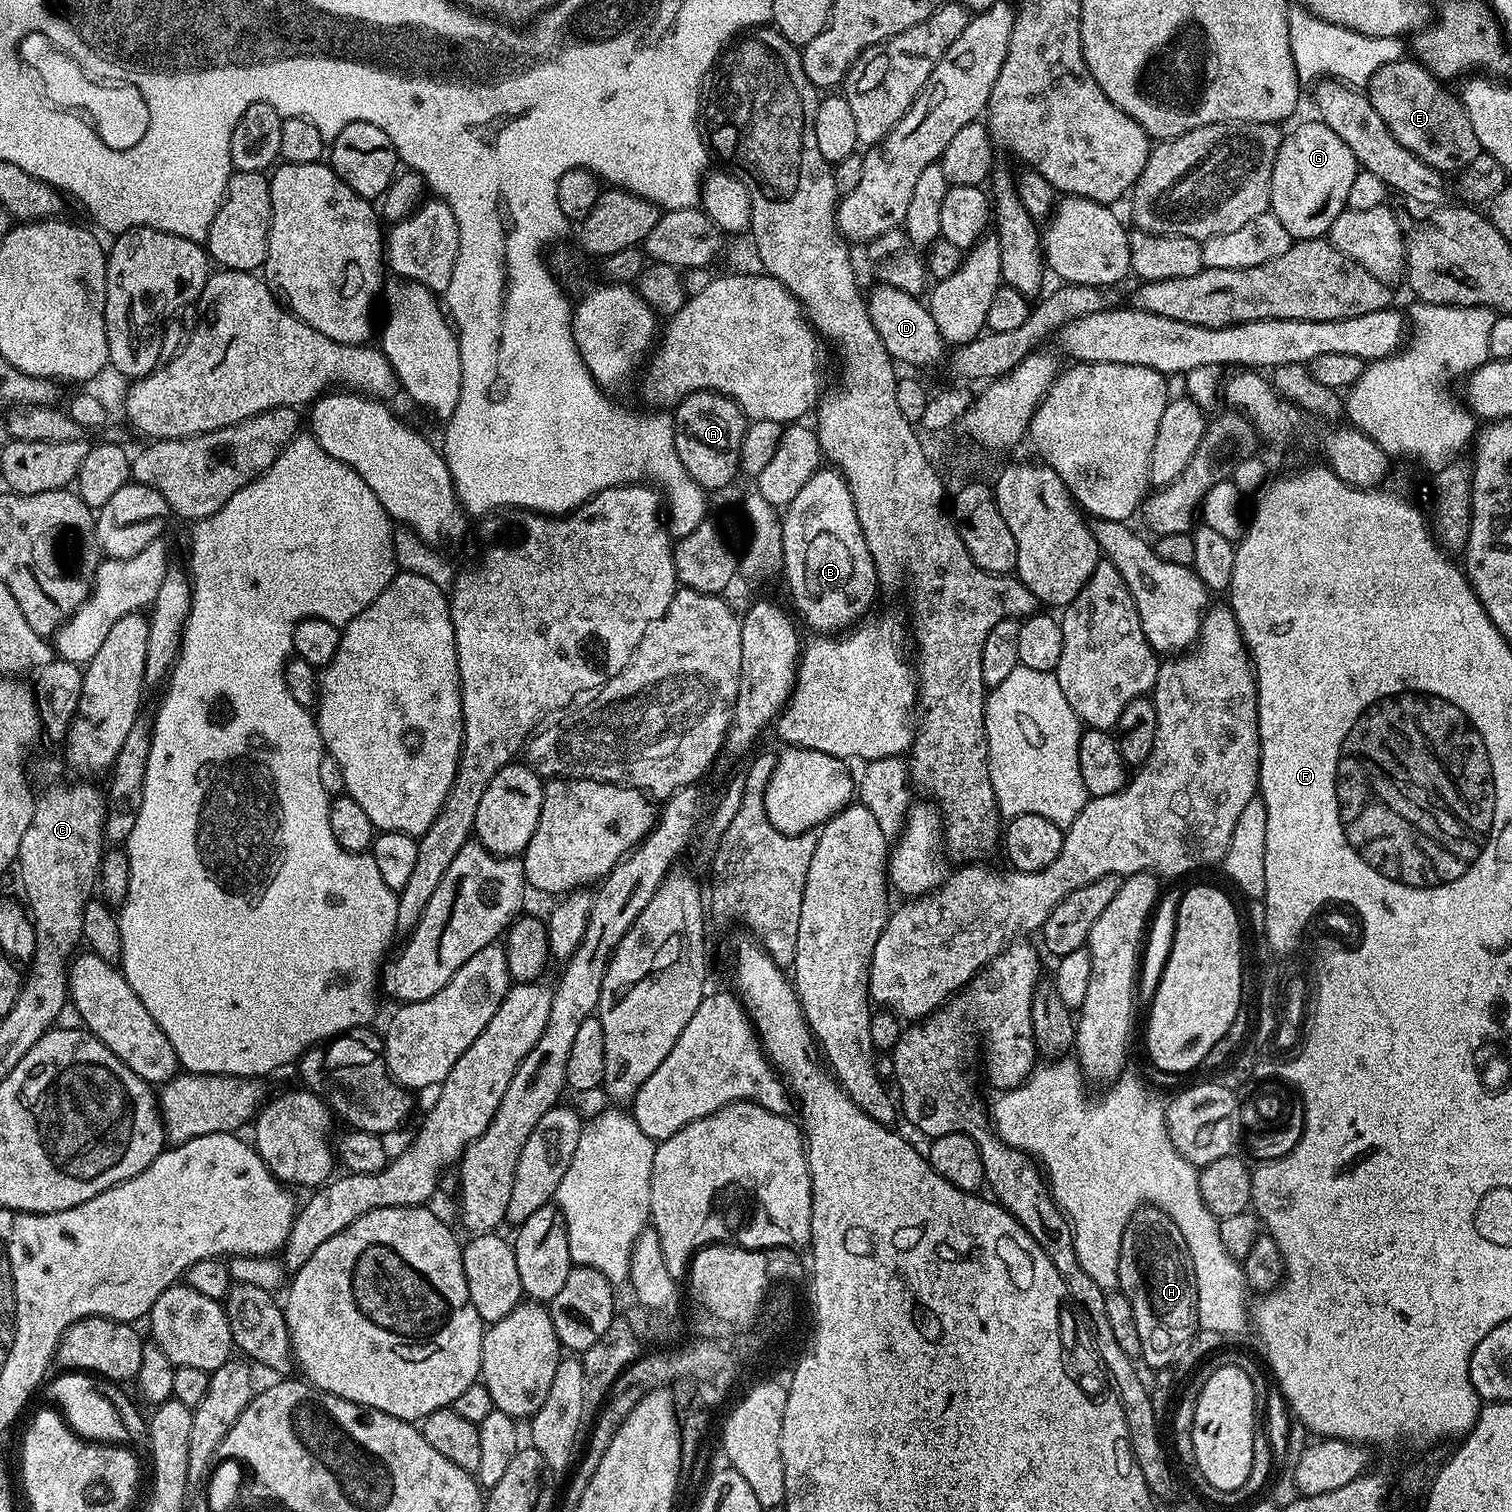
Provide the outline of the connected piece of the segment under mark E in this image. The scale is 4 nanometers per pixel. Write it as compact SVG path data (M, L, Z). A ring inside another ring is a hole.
M1405 58L1398 62L1390 62L1377 70L1368 79L1366 95L1374 106L1374 110L1378 110L1378 118L1382 118L1382 122L1386 122L1390 134L1394 134L1394 138L1398 138L1398 142L1403 148L1413 152L1431 168L1459 170L1470 162L1474 162L1474 158L1478 158L1481 151L1480 143L1478 138L1474 138L1474 126L1470 126L1470 118L1466 114L1463 104L1453 93L1451 96L1443 87L1447 88L1423 64L1415 59Z

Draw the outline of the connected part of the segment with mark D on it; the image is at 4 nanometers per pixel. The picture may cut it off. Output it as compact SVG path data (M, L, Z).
M877 283L875 287L866 296L870 322L874 330L878 330L878 338L882 346L886 346L893 361L901 365L904 363L913 364L916 368L928 368L938 363L943 356L945 359L946 345L938 334L938 326L934 326L934 318L927 303L920 296L911 296L906 294L906 290L898 290L889 284Z

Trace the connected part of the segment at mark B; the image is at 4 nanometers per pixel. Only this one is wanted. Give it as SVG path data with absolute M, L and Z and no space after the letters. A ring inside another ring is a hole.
M835 467L819 468L783 509L782 542L782 572L788 575L788 586L800 611L799 619L804 619L816 634L851 629L866 614L879 580L854 510L850 486Z

